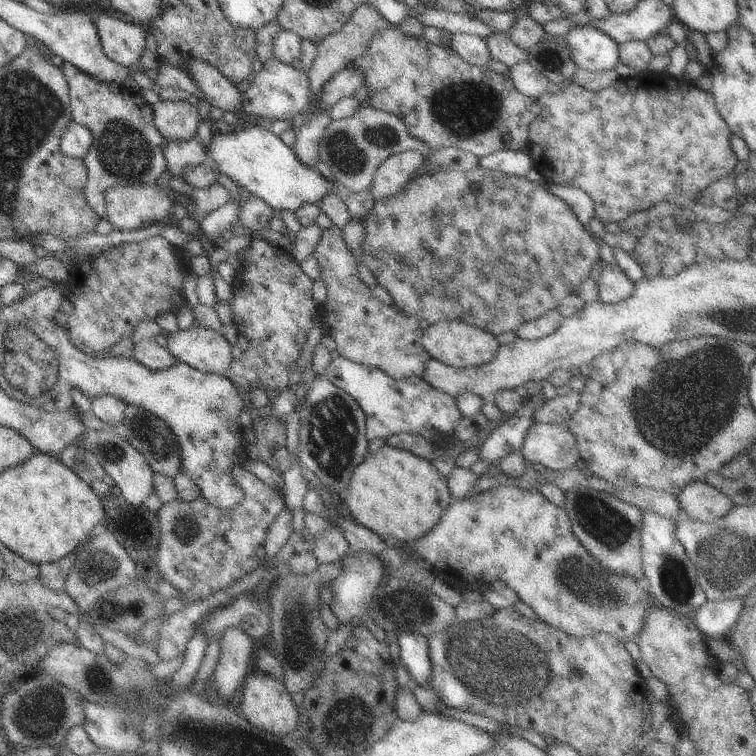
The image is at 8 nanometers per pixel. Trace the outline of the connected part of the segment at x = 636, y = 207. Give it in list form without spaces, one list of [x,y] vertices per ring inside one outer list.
[[[654,73],[621,78],[614,82],[610,88],[602,90],[602,92],[586,90],[572,82],[561,87],[556,93],[546,92],[542,94],[537,98],[537,102],[541,105],[540,114],[532,120],[528,131],[530,155],[534,158],[535,163],[533,168],[539,171],[546,181],[579,188],[586,192],[592,198],[592,202],[594,202],[596,217],[606,227],[613,228],[617,222],[628,218],[630,214],[648,211],[654,204],[660,204],[660,202],[671,202],[682,207],[693,206],[694,200],[716,180],[731,176],[737,164],[737,157],[730,143],[730,134],[732,132],[728,129],[726,122],[720,117],[719,111],[715,106],[714,96],[710,93],[710,90],[703,90],[697,84],[682,77],[675,77],[667,73]]]

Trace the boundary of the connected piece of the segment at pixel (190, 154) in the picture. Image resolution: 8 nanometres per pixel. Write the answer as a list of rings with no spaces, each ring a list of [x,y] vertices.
[[[197,138],[189,141],[168,140],[164,148],[164,156],[171,176],[184,180],[182,178],[184,169],[188,169],[188,166],[202,164],[206,158],[206,149]]]

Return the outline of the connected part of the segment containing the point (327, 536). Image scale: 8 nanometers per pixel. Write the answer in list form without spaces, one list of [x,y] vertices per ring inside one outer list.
[[[332,524],[316,538],[312,552],[319,564],[330,564],[344,560],[342,556],[346,556],[350,551],[348,545],[342,529],[338,525]]]

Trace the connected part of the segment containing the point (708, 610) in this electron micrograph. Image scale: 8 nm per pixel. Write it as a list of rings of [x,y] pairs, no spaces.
[[[742,597],[730,600],[710,599],[699,608],[693,619],[705,638],[729,640],[744,604]]]

